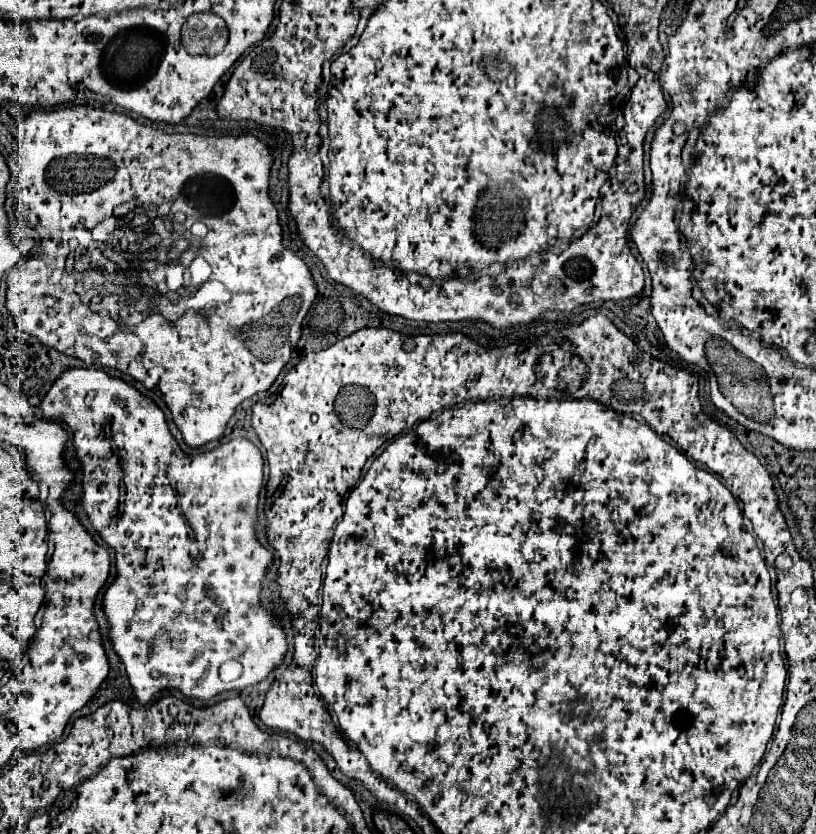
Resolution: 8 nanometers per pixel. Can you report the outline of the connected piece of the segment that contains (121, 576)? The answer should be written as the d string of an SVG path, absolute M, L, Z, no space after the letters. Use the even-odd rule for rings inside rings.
M69 369L63 373L53 387L49 389L47 397L43 399L43 415L49 419L61 419L65 421L71 431L75 433L75 451L81 459L85 471L83 471L83 509L87 511L93 527L99 531L101 537L105 537L107 545L115 549L117 553L117 579L111 583L107 593L103 597L103 609L111 623L111 641L121 657L129 681L133 685L133 691L141 705L149 705L151 699L157 695L157 691L169 689L185 693L185 697L209 701L215 695L231 689L243 689L249 685L255 685L283 661L287 653L287 641L281 623L277 623L277 617L261 607L259 603L259 591L261 591L261 579L265 577L265 569L271 563L271 551L267 551L255 537L255 517L257 517L257 501L259 491L263 485L263 457L261 451L249 441L249 439L233 439L229 443L219 445L213 451L199 453L199 455L187 455L179 449L177 441L173 439L163 411L147 397L143 397L133 385L125 383L123 379L109 377L103 371L95 369Z

